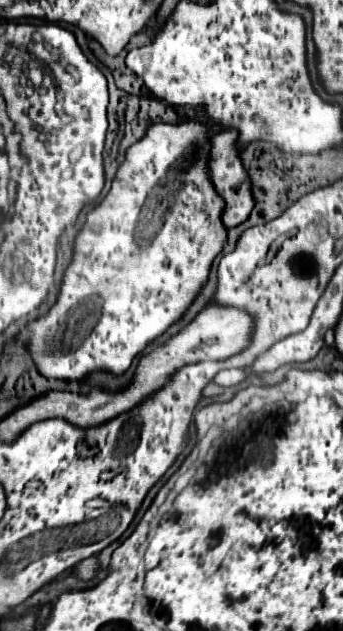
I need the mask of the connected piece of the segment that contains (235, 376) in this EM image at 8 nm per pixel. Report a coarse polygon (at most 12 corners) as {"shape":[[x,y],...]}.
{"shape":[[241,369],[219,371],[215,383],[231,387],[243,379]]}

